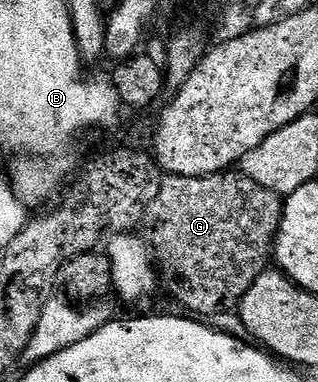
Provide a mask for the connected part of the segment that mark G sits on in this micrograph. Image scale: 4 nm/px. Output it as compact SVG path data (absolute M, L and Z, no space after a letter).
M239 171L218 172L215 176L174 176L168 174L164 176L162 186L158 190L158 198L154 198L154 202L150 202L150 206L144 211L142 228L148 231L146 243L154 257L155 263L159 265L162 272L162 267L164 267L164 272L170 279L180 279L184 283L177 286L176 292L180 295L181 302L192 311L189 313L195 314L200 318L208 318L204 316L216 316L219 312L230 311L231 308L233 311L239 305L240 299L246 294L246 290L250 290L250 286L254 286L256 279L269 267L270 261L274 256L276 234L280 229L280 219L283 213L284 200L277 192L271 192L266 190L264 186L258 186L249 176L245 176Z

